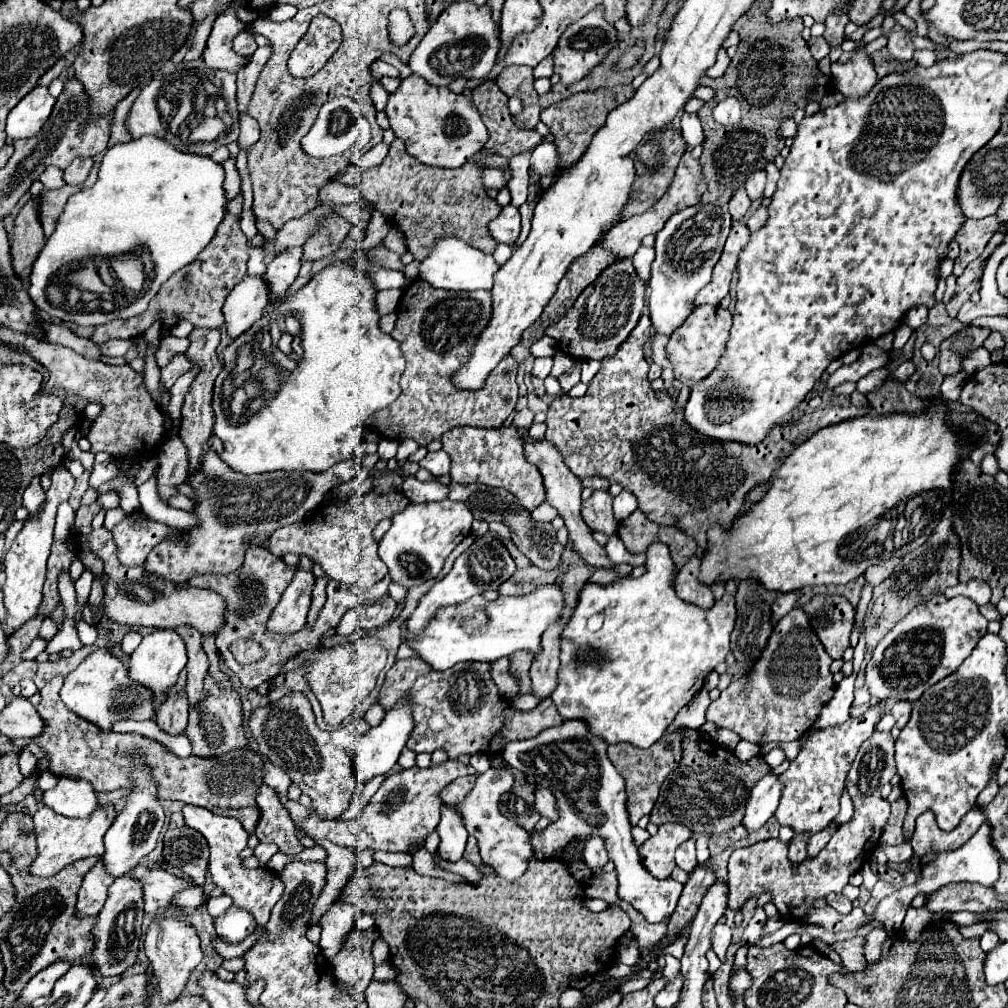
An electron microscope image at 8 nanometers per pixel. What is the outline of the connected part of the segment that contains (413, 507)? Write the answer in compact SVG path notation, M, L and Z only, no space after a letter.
M434 501L434 503L408 503L406 509L396 513L392 527L380 539L380 559L388 567L394 583L412 589L428 579L434 579L442 569L446 557L470 533L472 511L460 501Z

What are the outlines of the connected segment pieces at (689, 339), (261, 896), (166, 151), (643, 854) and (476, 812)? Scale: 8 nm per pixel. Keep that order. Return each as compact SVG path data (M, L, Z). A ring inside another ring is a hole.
M702 305L690 313L690 317L672 333L668 343L668 359L674 367L676 381L680 381L686 387L692 387L716 369L724 353L724 343L728 339L730 325L732 313L728 309L720 309L718 305Z
M184 805L182 813L186 819L186 827L194 827L208 841L208 849L210 849L208 871L212 873L214 883L226 895L230 895L234 899L236 907L250 911L258 925L266 925L272 907L278 903L278 899L284 893L284 883L280 881L280 875L276 871L272 875L268 869L244 869L242 867L240 851L246 847L248 833L242 829L242 825L236 819L224 817L224 815L214 815L212 811L208 811L204 807L194 807L194 805Z
M142 137L134 139L130 143L114 145L104 153L98 181L88 187L80 189L76 195L72 195L58 217L54 233L46 239L44 249L40 251L38 259L34 261L32 273L30 273L30 301L36 305L38 311L48 313L54 319L70 321L76 325L104 325L114 319L130 319L134 315L140 315L146 311L148 301L158 293L160 285L178 269L192 263L198 253L212 241L216 227L224 219L226 211L226 193L224 193L224 169L222 165L214 163L210 157L190 155L176 151L170 143L158 137ZM136 247L148 247L152 257L146 271L146 283L142 291L132 291L126 287L114 287L114 293L110 293L110 303L56 303L52 297L48 297L48 285L52 285L52 277L60 271L60 267L68 263L76 263L80 259L92 259L92 257L110 257L110 255L122 255L130 253Z
M664 823L660 825L658 833L652 835L640 847L640 861L656 879L670 877L674 869L674 851L680 843L684 843L692 831L680 823Z
M488 769L486 773L478 775L474 789L468 793L468 797L460 805L456 805L456 811L460 813L466 831L478 839L482 863L492 867L500 877L508 881L514 881L520 875L524 875L524 871L528 869L528 861L534 855L530 845L530 833L522 829L518 823L510 823L498 811L498 799L502 793L510 791L512 783L514 777L508 769Z

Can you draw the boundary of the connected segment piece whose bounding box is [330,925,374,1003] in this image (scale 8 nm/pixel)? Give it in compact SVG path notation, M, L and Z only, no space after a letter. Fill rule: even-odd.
M358 925L348 933L346 943L340 947L340 953L330 959L332 973L336 979L346 983L348 993L362 1003L362 991L372 981L374 959L372 959L372 941L366 937L366 931Z

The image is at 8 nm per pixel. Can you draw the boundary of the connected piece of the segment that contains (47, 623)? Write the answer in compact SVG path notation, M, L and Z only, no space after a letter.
M46 617L46 619L42 621L42 629L40 629L38 637L44 639L44 641L50 641L54 635L56 635L56 623L54 623L50 617Z

